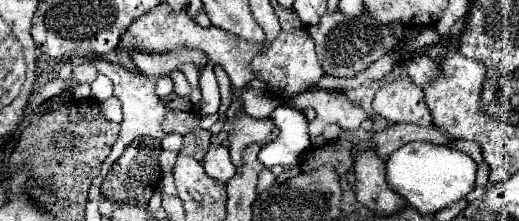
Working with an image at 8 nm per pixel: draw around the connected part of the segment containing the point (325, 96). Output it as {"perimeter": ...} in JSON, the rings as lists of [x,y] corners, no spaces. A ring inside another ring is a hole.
{"perimeter":[[[308,90],[294,96],[292,102],[294,102],[294,108],[312,106],[316,110],[316,120],[308,124],[310,138],[318,138],[328,124],[338,124],[344,130],[356,130],[368,118],[366,110],[350,102],[342,92]]]}

